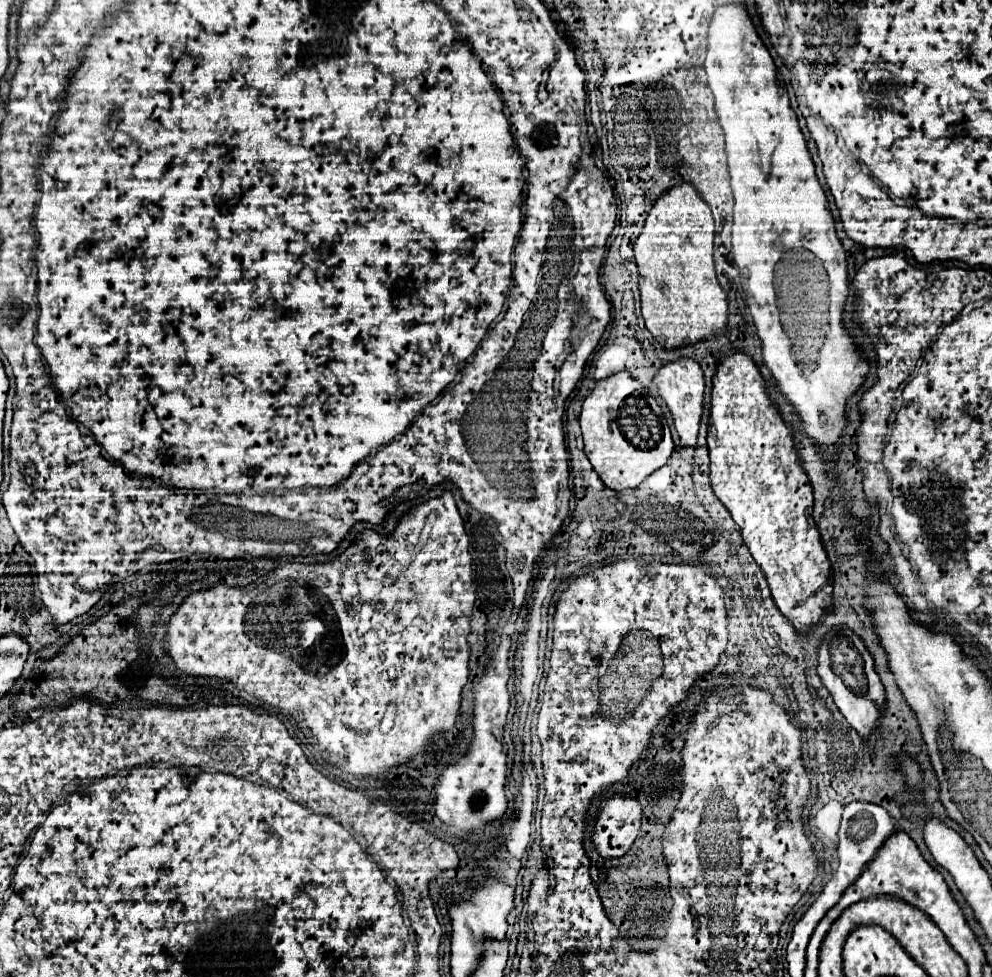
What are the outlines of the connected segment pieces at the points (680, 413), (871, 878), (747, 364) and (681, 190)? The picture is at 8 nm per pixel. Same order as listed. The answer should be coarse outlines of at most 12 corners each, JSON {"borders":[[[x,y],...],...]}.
{"borders":[[[687,357],[655,373],[681,445],[697,445],[701,365]],[[897,829],[843,891],[895,895],[945,935],[975,935],[943,875]],[[745,351],[719,359],[715,495],[799,633],[833,607],[791,429]],[[691,183],[633,245],[645,327],[665,349],[727,325],[715,223]]]}

